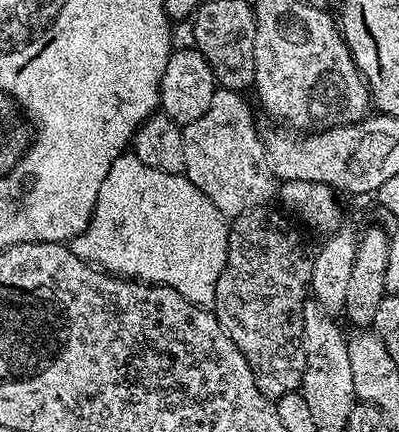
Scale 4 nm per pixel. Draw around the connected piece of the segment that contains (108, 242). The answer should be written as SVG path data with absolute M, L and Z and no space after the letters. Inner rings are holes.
M125 151L109 167L107 174L103 176L101 187L97 191L97 203L94 211L91 212L91 222L87 224L87 230L70 242L70 249L79 256L80 259L89 265L96 266L108 273L116 274L120 277L129 277L136 281L145 281L153 285L167 285L173 291L177 291L185 300L192 301L195 305L211 307L215 304L215 292L217 291L217 279L221 279L221 271L225 267L227 258L227 230L229 228L228 218L218 207L196 187L191 180L183 173L166 173L157 171L141 159L137 159L134 152Z

